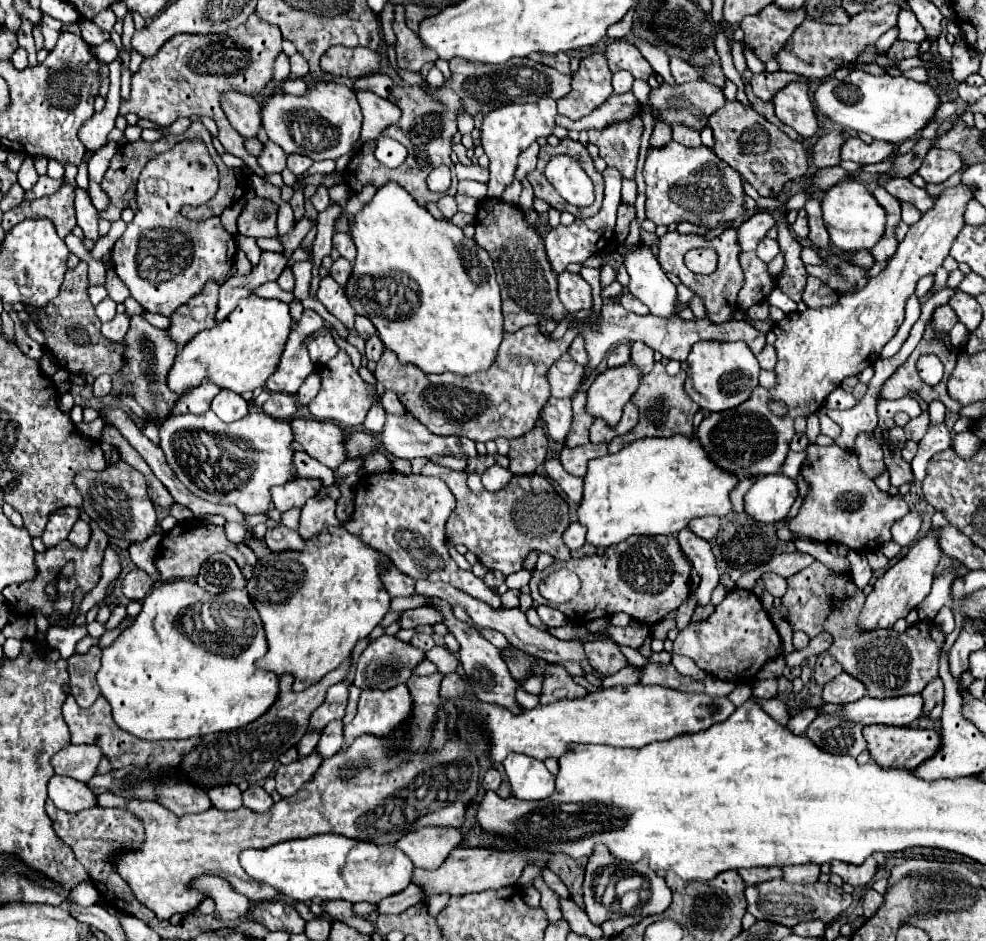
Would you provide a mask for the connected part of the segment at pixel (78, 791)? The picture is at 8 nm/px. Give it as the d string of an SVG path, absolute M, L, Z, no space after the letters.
M52 776L48 782L48 798L56 808L66 812L82 812L96 806L96 794L84 784L68 776Z

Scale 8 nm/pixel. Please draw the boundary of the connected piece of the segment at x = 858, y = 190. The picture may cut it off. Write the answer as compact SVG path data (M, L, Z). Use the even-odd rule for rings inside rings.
M840 180L824 192L822 218L832 244L844 252L858 252L862 248L872 250L872 246L880 240L886 224L886 212L882 206L878 206L866 186L856 180Z

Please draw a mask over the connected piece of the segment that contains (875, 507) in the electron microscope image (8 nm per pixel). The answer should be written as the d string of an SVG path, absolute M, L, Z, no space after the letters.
M808 446L808 458L802 464L802 474L810 482L810 494L800 506L796 518L788 522L788 528L814 542L844 544L850 550L870 550L892 540L890 528L894 520L908 512L908 504L886 492L880 492L876 484L858 468L858 458L850 450L838 446Z

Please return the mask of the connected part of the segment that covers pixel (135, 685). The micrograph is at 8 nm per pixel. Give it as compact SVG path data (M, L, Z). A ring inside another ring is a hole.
M172 580L168 584L162 584L162 586L154 588L146 596L146 600L142 604L142 612L136 616L132 626L126 628L116 638L116 642L112 646L102 650L102 666L96 674L96 680L98 680L102 696L112 706L114 722L122 730L126 730L126 732L130 732L130 734L134 734L142 740L174 740L174 738L178 740L178 738L190 738L190 736L204 736L204 734L212 734L212 732L228 732L228 730L234 730L234 728L240 728L240 726L246 726L246 724L254 722L278 698L278 680L280 680L278 674L256 668L256 660L260 660L266 654L266 650L268 650L268 644L266 644L266 634L264 634L264 628L262 628L262 620L260 620L260 616L258 616L258 612L256 612L256 608L254 608L246 590L230 590L230 592L222 592L222 594L212 594L212 592L206 592L204 588L200 588L194 582Z

